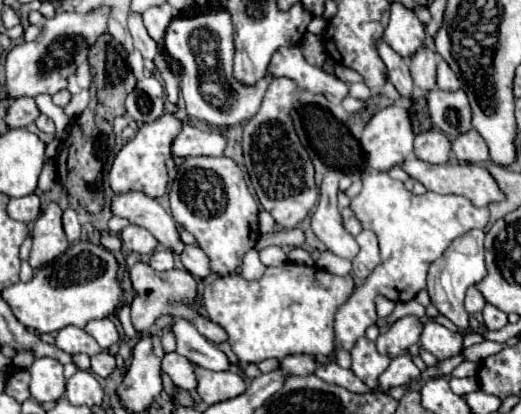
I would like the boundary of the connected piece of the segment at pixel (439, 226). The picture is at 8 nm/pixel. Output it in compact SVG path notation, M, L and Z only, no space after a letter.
M365 171L363 173L363 189L361 193L351 201L351 209L355 211L357 219L363 223L365 229L371 229L377 233L379 247L381 247L381 263L375 267L375 271L365 279L361 287L353 291L349 301L339 307L335 315L335 335L337 335L337 349L347 349L355 345L359 337L365 335L365 329L369 325L375 325L377 313L375 313L375 297L385 295L391 301L411 301L421 289L425 289L427 281L427 269L429 265L443 255L443 251L451 245L451 241L471 229L485 229L489 223L489 209L487 207L475 207L469 199L459 195L437 195L427 191L425 195L413 195L405 189L401 181L391 179L385 171Z

